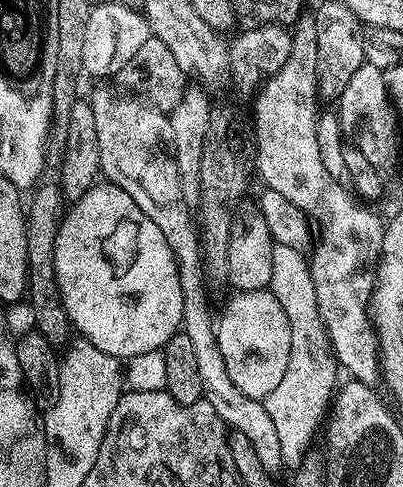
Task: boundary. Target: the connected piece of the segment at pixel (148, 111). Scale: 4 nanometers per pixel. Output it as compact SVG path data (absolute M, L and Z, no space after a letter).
M111 83L96 85L99 86L89 94L89 100L93 107L93 123L97 123L97 147L101 147L99 167L102 176L110 184L121 187L121 191L126 191L133 203L137 203L137 207L141 207L141 211L145 211L145 215L149 215L149 219L161 227L161 235L165 235L165 243L169 243L173 251L179 265L183 295L181 332L193 339L197 368L203 384L203 400L214 407L217 415L221 415L228 430L249 438L257 459L266 470L275 471L275 468L283 465L283 460L273 419L269 419L269 411L265 411L262 401L249 399L241 395L237 387L233 387L233 381L225 371L225 361L221 359L221 347L215 334L217 327L213 322L213 313L211 317L207 307L207 291L203 287L205 268L201 239L193 222L192 210L188 209L181 195L181 175L177 175L170 116L164 110L156 109L142 96L134 97L123 89L114 89Z

